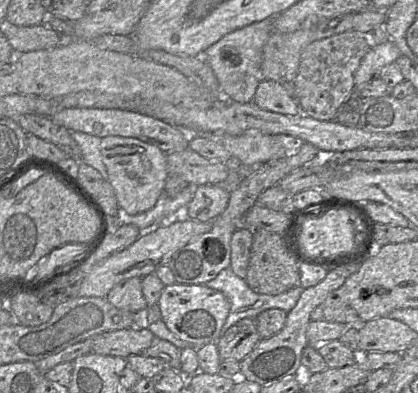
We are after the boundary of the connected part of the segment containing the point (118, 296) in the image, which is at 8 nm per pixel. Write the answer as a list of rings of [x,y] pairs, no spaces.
[[[132,277],[121,281],[109,291],[106,299],[118,309],[139,313],[147,306],[142,293],[141,279]]]

